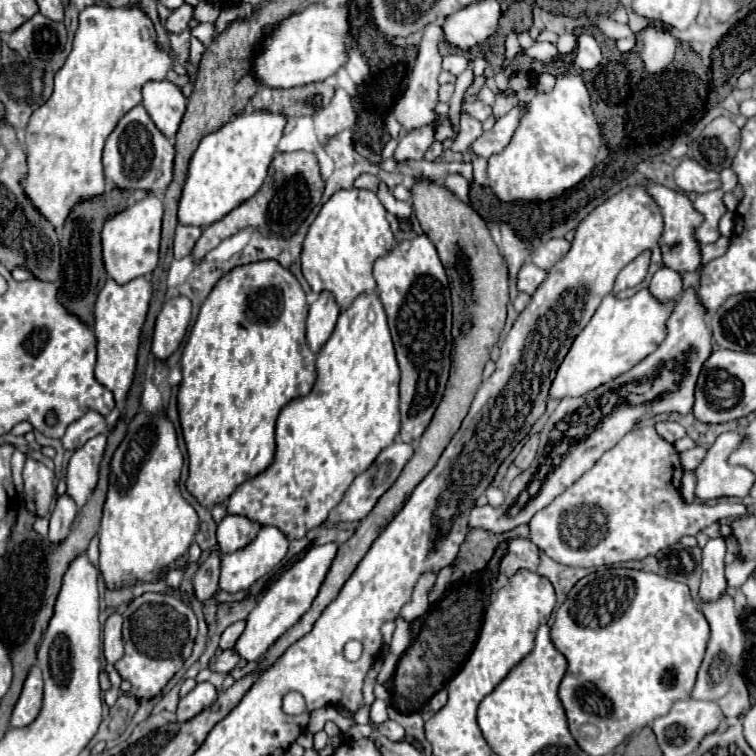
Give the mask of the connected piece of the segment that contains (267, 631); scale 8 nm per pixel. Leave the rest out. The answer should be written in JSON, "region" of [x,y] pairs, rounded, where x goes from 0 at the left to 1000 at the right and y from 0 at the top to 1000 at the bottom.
{"region":[[[433,718],[425,724],[414,724],[409,726],[385,753],[380,753],[366,769],[364,774],[351,784],[351,790],[332,806],[329,816],[327,816],[327,829],[319,837],[319,843],[311,851],[311,861],[316,864],[316,869],[321,869],[324,874],[343,874],[343,869],[348,869],[348,864],[382,832],[388,829],[398,813],[411,803],[414,792],[422,784],[422,776],[435,755],[435,747],[440,742],[446,731],[446,718]]]}

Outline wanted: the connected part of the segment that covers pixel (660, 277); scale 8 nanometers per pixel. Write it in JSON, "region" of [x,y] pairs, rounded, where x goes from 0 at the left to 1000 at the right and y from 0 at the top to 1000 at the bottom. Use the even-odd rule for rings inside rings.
{"region":[[[874,353],[864,369],[861,369],[861,377],[858,377],[858,385],[874,396],[874,398],[885,398],[885,396],[896,396],[898,388],[901,388],[901,366],[896,358],[890,356],[882,356],[882,353]]]}

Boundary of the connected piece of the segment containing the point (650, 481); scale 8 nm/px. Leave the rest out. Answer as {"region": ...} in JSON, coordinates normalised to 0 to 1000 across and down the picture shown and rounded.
{"region":[[[866,565],[832,570],[769,634],[705,681],[700,710],[721,734],[742,747],[800,750],[853,739],[898,718],[903,708],[922,708],[943,689],[985,681],[988,671],[983,665],[909,668],[898,652],[901,628],[903,620],[893,591],[874,581]]]}

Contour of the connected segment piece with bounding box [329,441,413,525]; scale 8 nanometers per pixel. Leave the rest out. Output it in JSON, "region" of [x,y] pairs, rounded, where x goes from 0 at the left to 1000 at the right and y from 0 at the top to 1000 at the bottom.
{"region":[[[522,583],[520,589],[509,591],[509,594],[501,599],[501,604],[493,610],[493,615],[491,615],[483,626],[478,626],[478,628],[462,642],[462,647],[456,649],[451,665],[435,679],[435,692],[440,692],[440,694],[446,694],[446,692],[464,692],[464,689],[478,689],[480,684],[485,684],[488,676],[491,676],[491,673],[496,671],[496,665],[501,663],[501,657],[522,639],[522,634],[528,631],[528,626],[530,626],[533,618],[536,618],[536,612],[544,607],[544,602],[546,602],[546,591],[538,589],[538,586],[530,586],[530,583]]]}

